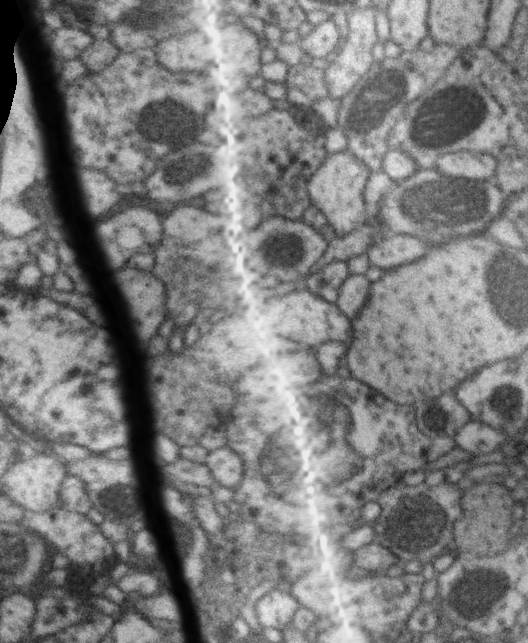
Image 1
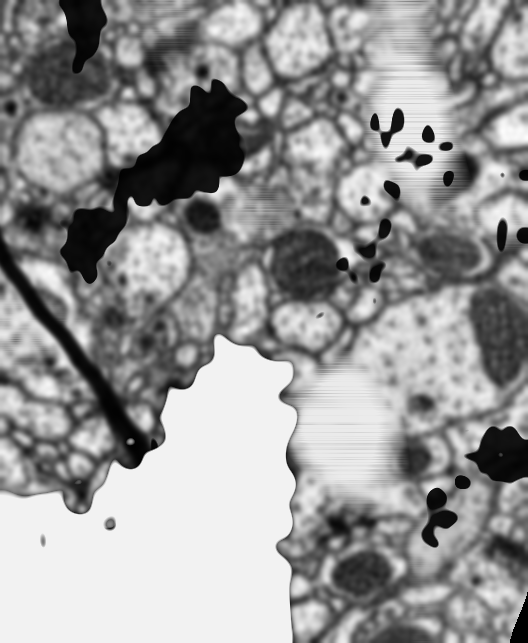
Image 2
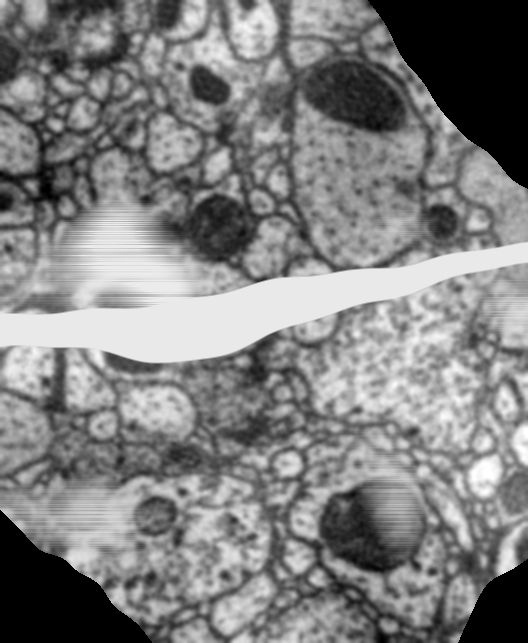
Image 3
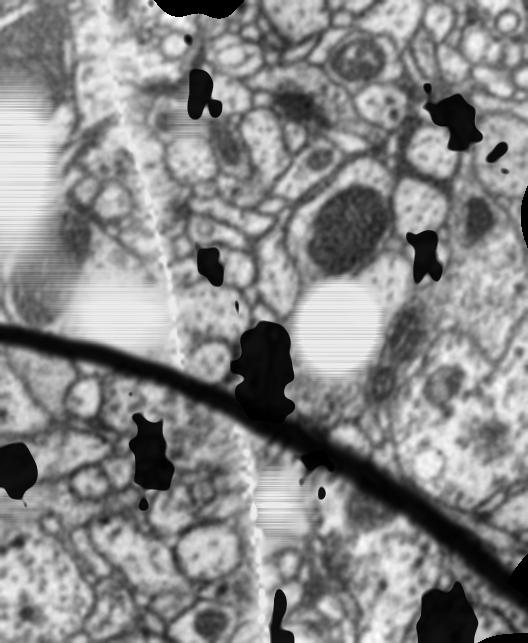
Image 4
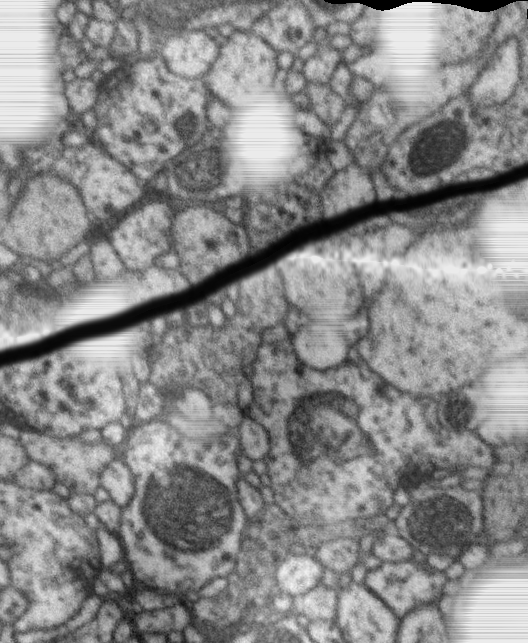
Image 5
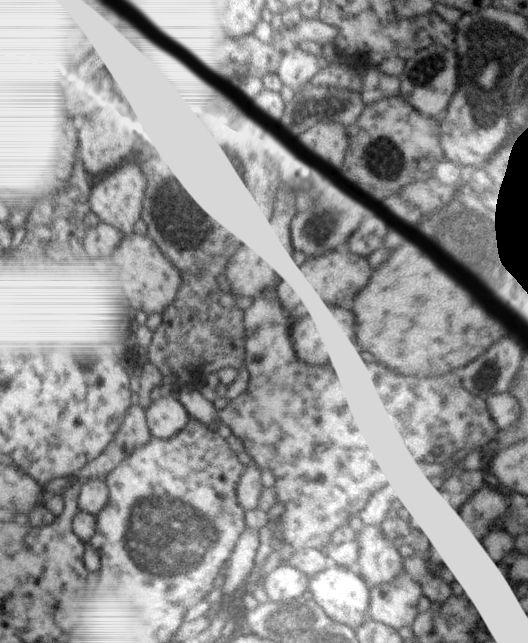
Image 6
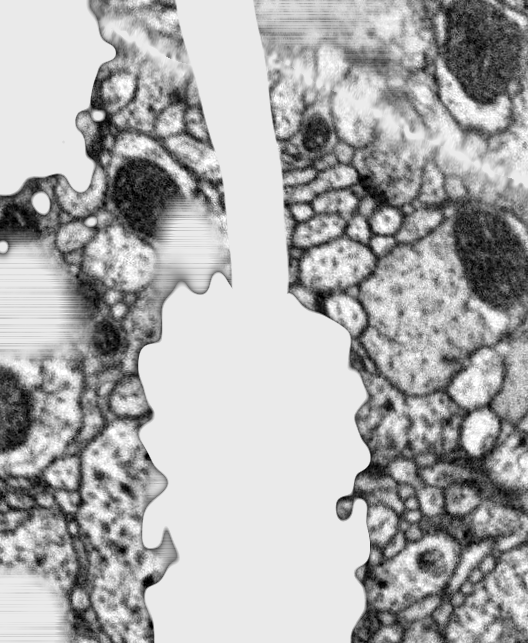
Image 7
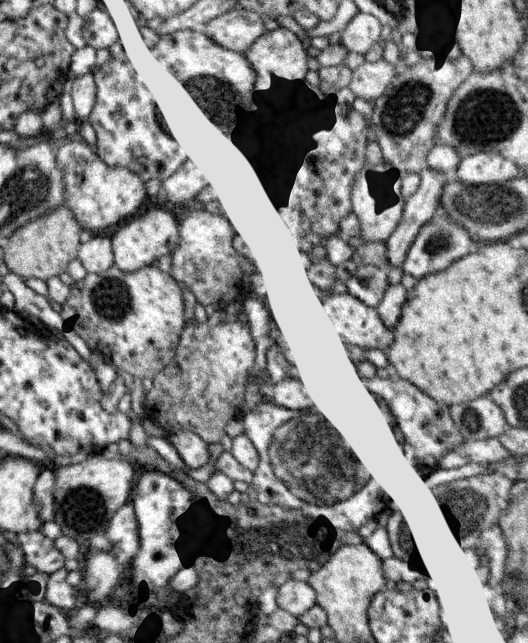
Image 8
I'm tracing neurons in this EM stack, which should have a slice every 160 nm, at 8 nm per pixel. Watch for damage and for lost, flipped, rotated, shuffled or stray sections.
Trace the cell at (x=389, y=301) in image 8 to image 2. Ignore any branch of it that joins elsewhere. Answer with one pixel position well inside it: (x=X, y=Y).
(x=369, y=302)

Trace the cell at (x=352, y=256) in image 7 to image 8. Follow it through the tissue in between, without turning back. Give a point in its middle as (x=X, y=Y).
(x=349, y=321)

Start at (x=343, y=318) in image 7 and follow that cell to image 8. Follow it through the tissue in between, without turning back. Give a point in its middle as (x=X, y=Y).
(x=295, y=395)

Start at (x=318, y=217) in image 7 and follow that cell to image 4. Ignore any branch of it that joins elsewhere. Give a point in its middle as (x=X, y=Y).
(x=238, y=269)

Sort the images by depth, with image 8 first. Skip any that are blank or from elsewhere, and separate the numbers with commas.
8, 1, 5, 2, 3, 6, 4, 7

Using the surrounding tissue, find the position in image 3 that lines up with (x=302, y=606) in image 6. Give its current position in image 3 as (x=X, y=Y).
(x=507, y=482)

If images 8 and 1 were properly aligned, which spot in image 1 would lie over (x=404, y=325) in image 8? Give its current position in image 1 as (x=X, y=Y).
(x=373, y=328)

